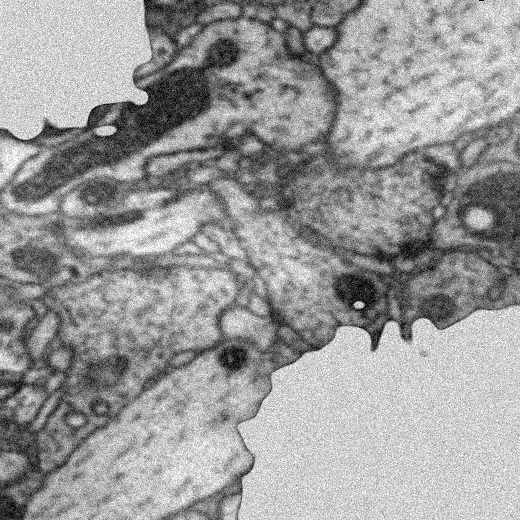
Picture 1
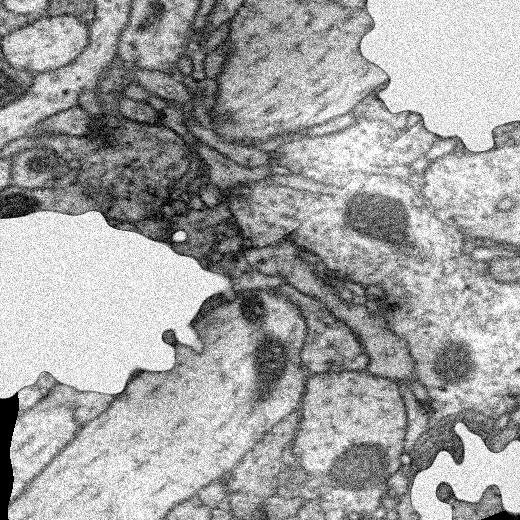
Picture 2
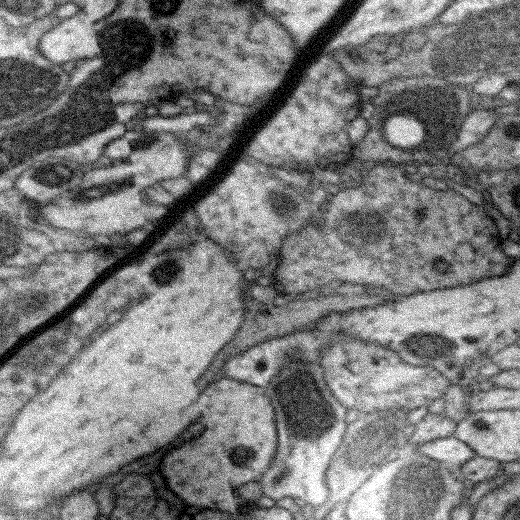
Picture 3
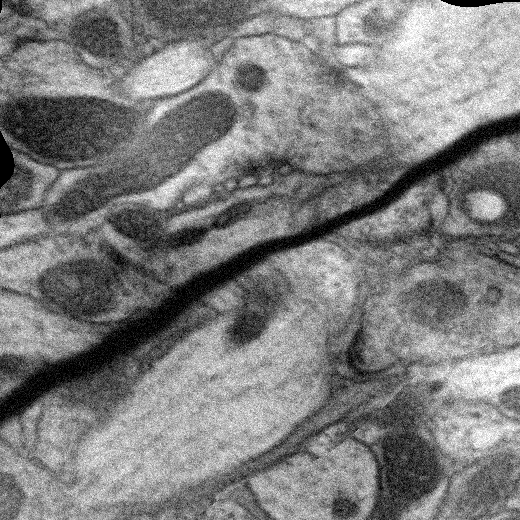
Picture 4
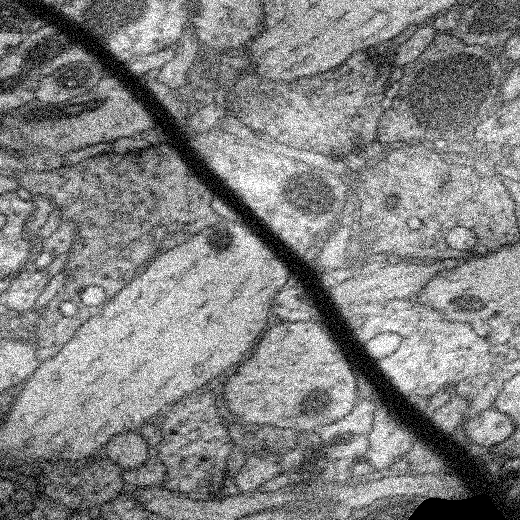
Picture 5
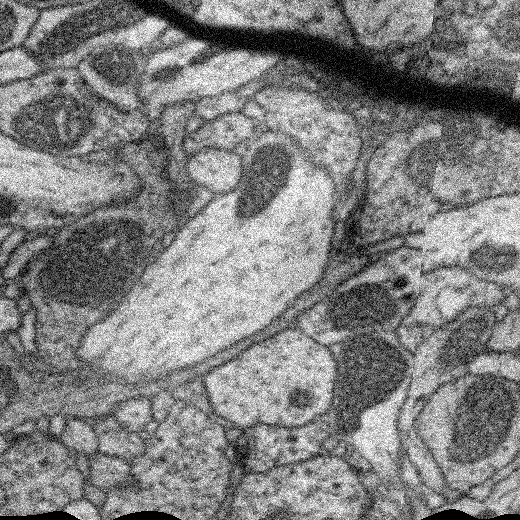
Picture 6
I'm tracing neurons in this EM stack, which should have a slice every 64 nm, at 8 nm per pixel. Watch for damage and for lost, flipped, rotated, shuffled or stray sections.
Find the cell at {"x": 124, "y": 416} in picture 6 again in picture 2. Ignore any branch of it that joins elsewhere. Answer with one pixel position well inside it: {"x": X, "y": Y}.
{"x": 188, "y": 519}

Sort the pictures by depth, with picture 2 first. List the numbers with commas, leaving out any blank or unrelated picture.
2, 5, 1, 3, 4, 6

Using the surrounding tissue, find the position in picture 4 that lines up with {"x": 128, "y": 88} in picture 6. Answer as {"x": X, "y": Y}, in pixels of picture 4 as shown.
{"x": 156, "y": 252}

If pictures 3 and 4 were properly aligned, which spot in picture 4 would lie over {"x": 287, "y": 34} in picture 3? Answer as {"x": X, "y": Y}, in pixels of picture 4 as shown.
{"x": 363, "y": 105}

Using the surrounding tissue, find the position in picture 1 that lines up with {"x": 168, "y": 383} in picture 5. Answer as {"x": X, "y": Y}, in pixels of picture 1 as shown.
{"x": 172, "y": 498}

